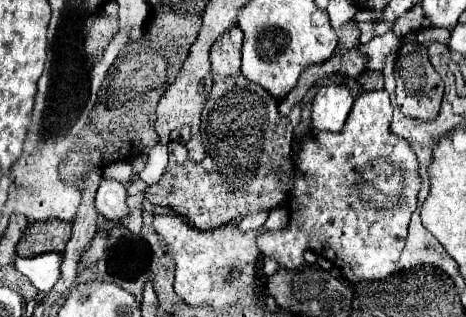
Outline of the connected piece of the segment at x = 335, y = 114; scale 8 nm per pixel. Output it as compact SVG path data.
M326 84L312 102L312 128L322 132L340 132L354 104L348 88Z

